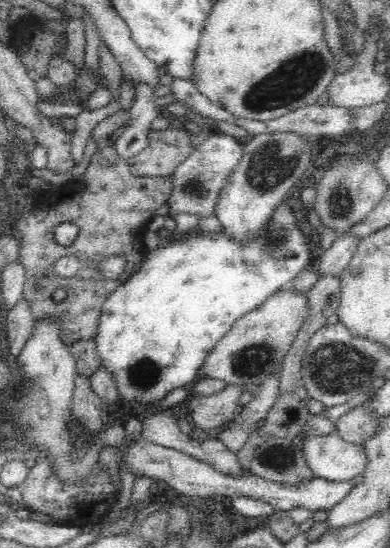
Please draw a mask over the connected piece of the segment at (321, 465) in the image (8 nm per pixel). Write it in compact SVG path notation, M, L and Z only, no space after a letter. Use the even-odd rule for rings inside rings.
M336 433L304 438L301 446L314 477L344 482L366 470L365 445L352 444Z

